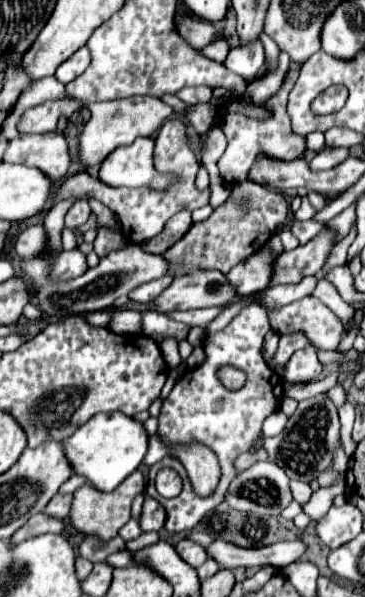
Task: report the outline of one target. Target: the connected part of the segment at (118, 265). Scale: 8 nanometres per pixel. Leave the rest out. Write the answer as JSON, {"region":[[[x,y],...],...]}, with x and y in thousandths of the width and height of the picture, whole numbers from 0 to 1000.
{"region":[[[173,337],[167,343],[151,343],[140,353],[129,353],[123,367],[118,367],[118,384],[134,397],[134,434],[85,434],[85,437],[63,437],[58,451],[63,457],[79,464],[85,477],[79,477],[79,491],[96,497],[96,511],[107,514],[107,521],[129,531],[173,531],[173,528],[195,528],[195,524],[233,524],[233,521],[266,521],[266,518],[293,518],[310,511],[310,504],[332,494],[348,494],[359,484],[370,484],[375,477],[430,467],[430,464],[452,464],[452,457],[463,454],[463,441],[441,430],[441,427],[419,427],[419,424],[397,424],[386,420],[381,410],[364,414],[342,414],[326,417],[321,424],[304,424],[299,430],[282,430],[277,441],[244,454],[233,454],[227,461],[189,467],[189,471],[140,471],[140,454],[173,420],[167,410],[167,387],[173,387],[173,363],[184,357],[184,350],[195,347],[189,337]]]}

